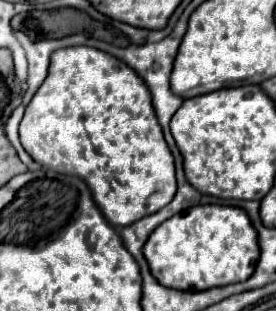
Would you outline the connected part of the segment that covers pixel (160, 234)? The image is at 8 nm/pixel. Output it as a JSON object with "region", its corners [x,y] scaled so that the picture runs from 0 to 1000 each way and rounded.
{"region":[[[707,662],[569,727],[518,791],[547,881],[598,926],[641,932],[757,932],[888,907],[938,836],[931,746],[902,695],[844,662]]]}

